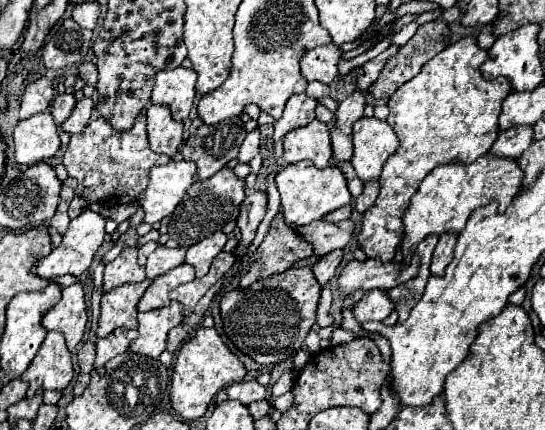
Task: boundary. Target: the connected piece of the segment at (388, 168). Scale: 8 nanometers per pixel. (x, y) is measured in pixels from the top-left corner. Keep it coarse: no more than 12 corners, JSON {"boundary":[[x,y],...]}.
{"boundary":[[463,37],[391,95],[399,139],[357,243],[393,259],[433,167],[469,165],[499,133],[505,77]]}

